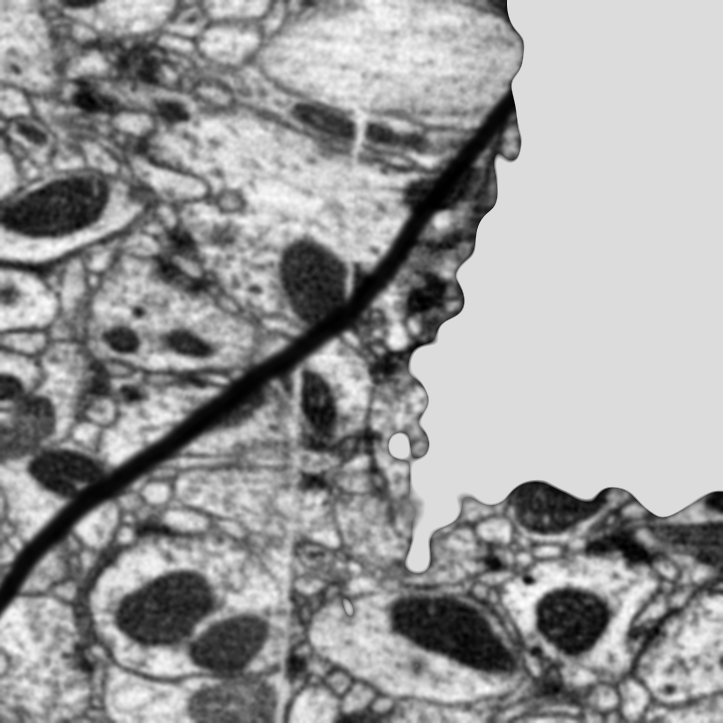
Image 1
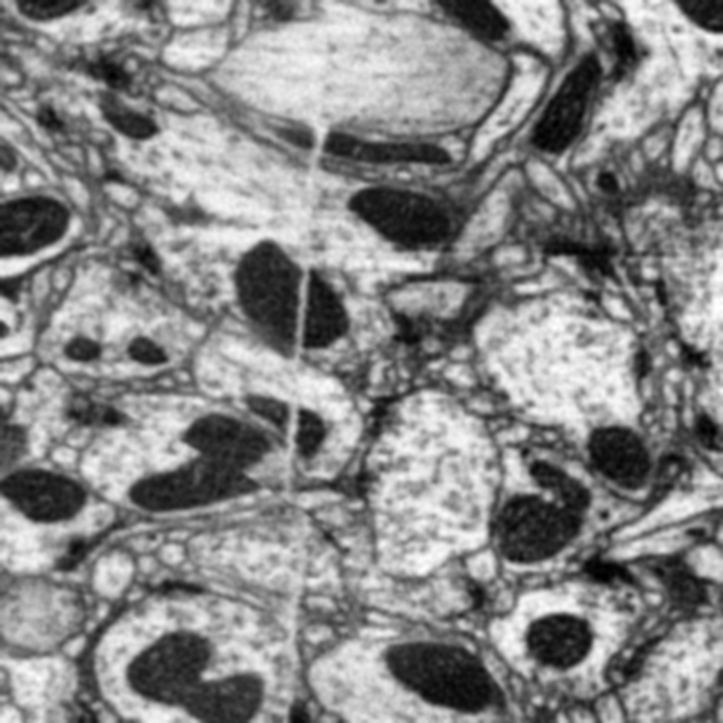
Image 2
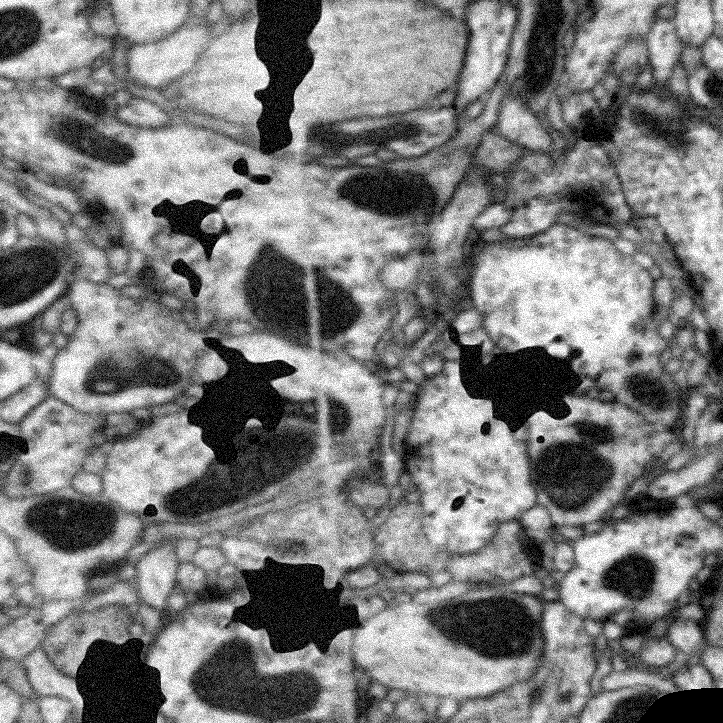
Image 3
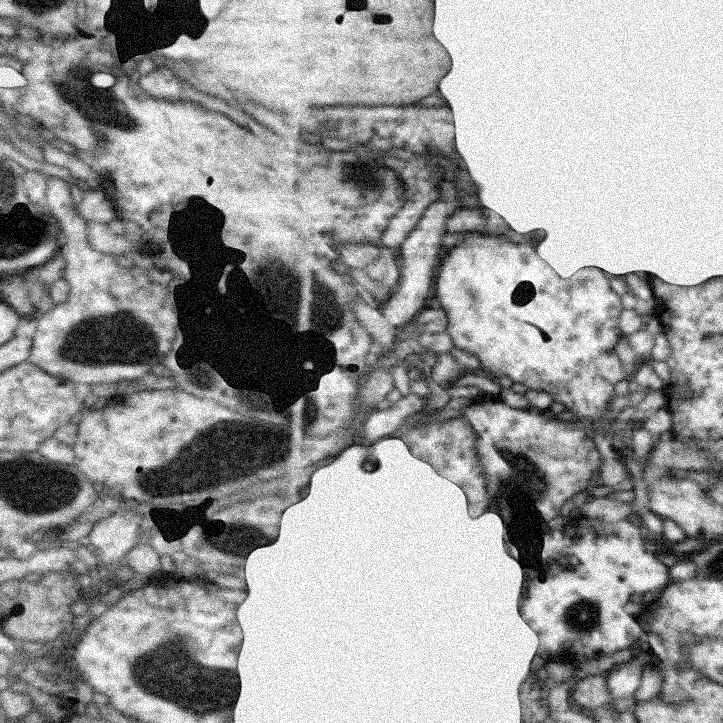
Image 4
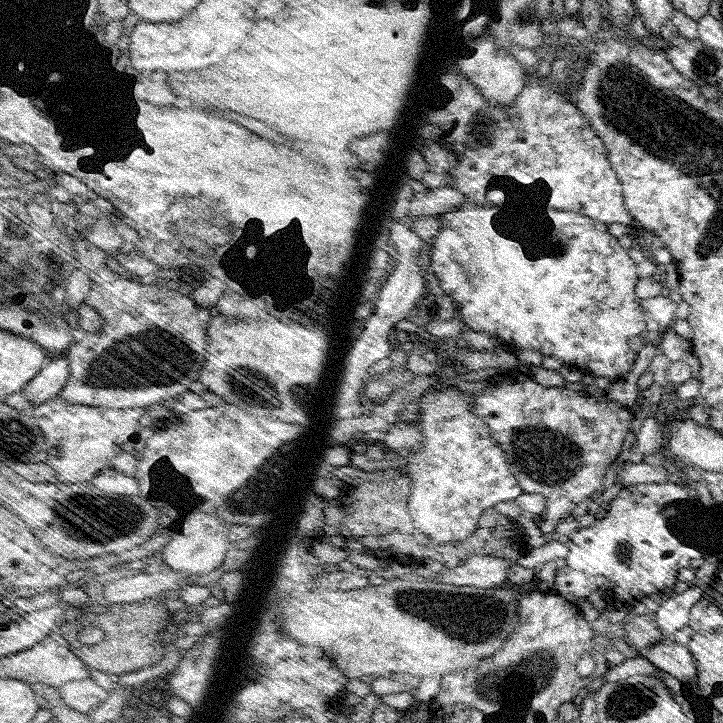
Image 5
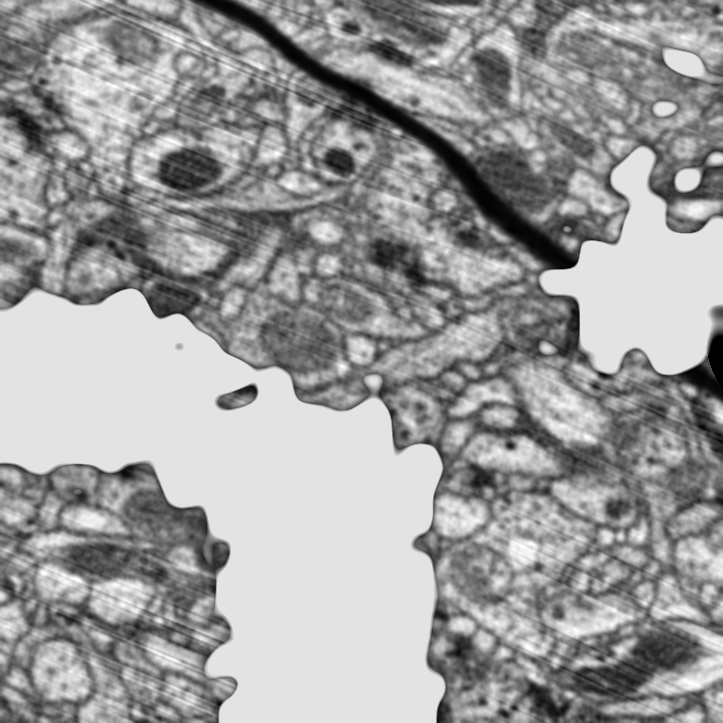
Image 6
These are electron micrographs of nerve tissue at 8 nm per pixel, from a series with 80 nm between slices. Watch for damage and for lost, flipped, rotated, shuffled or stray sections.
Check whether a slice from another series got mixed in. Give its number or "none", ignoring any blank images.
6

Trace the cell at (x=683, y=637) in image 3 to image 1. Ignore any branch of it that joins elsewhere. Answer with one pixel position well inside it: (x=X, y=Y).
(x=636, y=698)

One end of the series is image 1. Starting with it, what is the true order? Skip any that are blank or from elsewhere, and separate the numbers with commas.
1, 2, 3, 4, 5

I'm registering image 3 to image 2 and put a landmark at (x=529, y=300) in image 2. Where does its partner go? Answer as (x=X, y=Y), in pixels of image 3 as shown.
(x=534, y=254)

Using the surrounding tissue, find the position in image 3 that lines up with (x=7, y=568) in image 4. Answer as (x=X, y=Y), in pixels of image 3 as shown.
(x=59, y=610)

